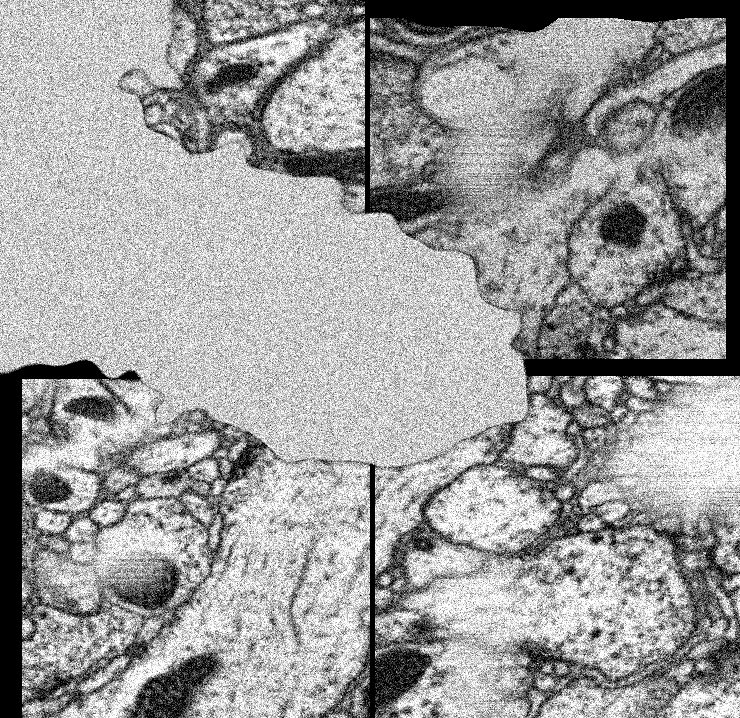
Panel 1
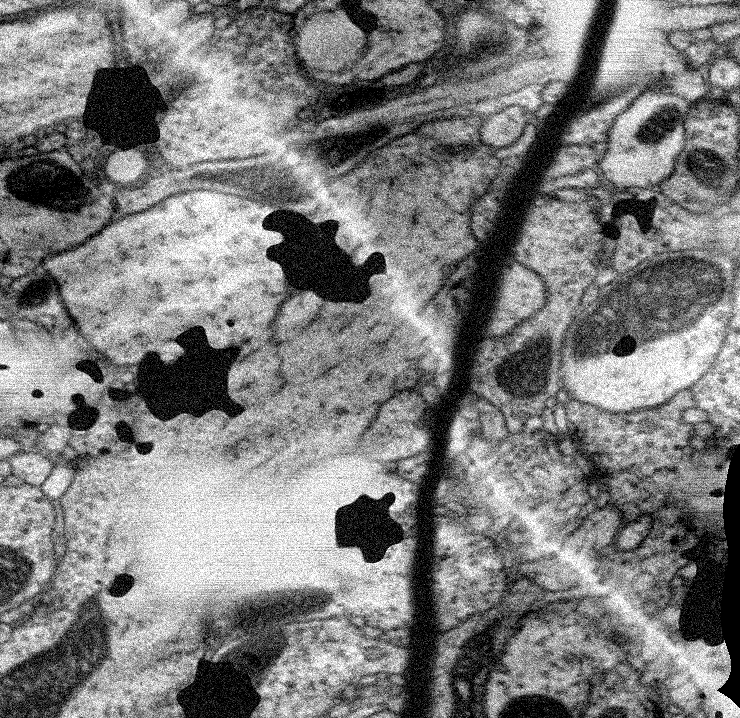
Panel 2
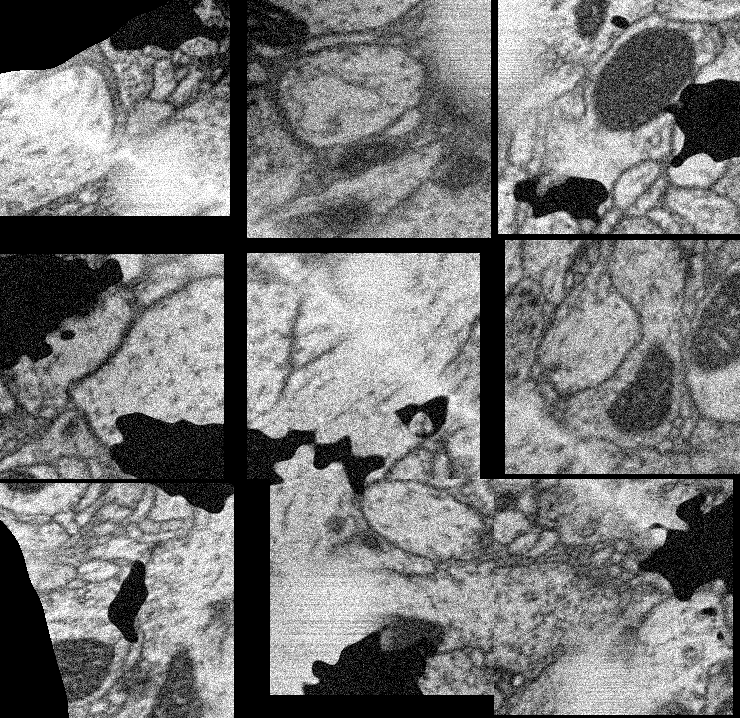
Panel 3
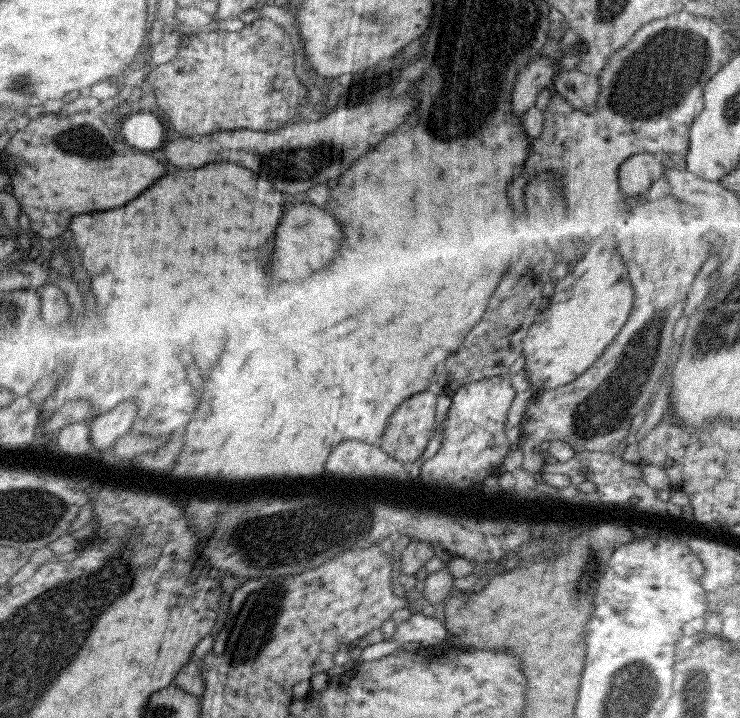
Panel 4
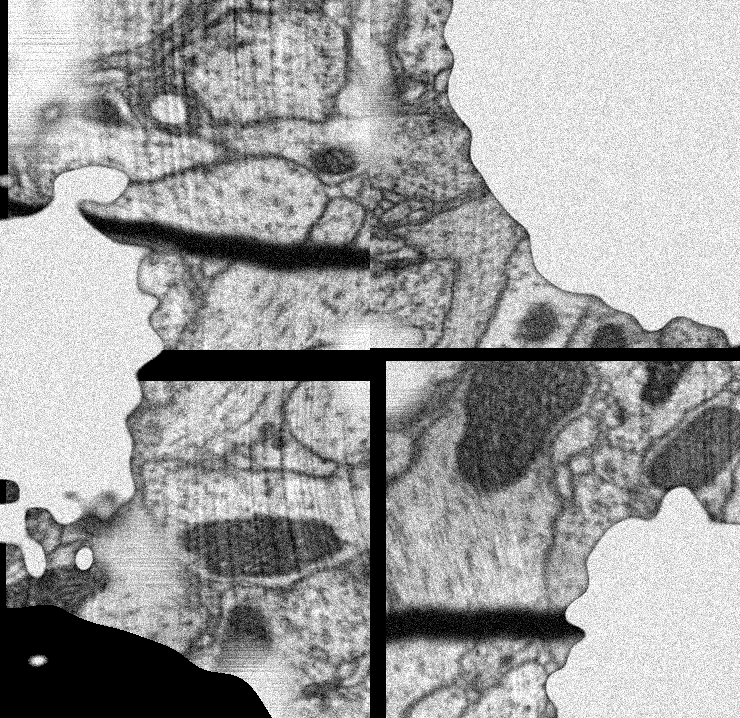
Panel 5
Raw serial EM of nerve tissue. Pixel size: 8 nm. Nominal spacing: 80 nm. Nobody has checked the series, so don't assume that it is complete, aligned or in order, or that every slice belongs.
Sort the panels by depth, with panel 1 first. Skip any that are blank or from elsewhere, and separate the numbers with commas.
1, 2, 3, 4, 5

